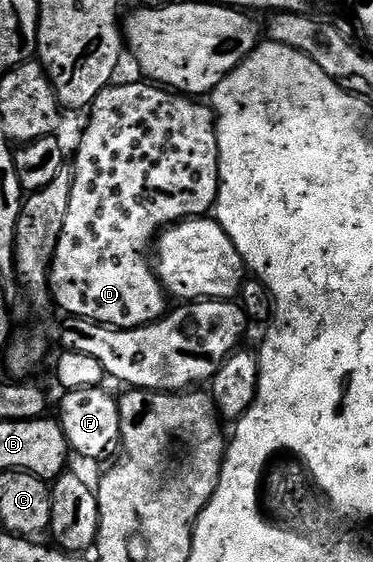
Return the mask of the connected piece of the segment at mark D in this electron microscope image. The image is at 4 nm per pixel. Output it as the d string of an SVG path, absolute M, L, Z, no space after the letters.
M149 82L141 84L114 83L105 88L95 98L88 113L89 125L81 136L81 145L77 148L77 157L72 157L73 185L71 186L71 206L67 206L67 218L63 221L63 234L59 234L59 246L55 250L53 265L49 271L49 295L54 305L62 308L65 316L77 316L80 320L93 320L107 328L138 328L154 324L167 311L167 293L161 279L157 277L154 265L145 257L145 251L154 247L159 233L182 220L205 218L216 209L219 194L219 142L217 126L212 107L197 98L190 98Z

